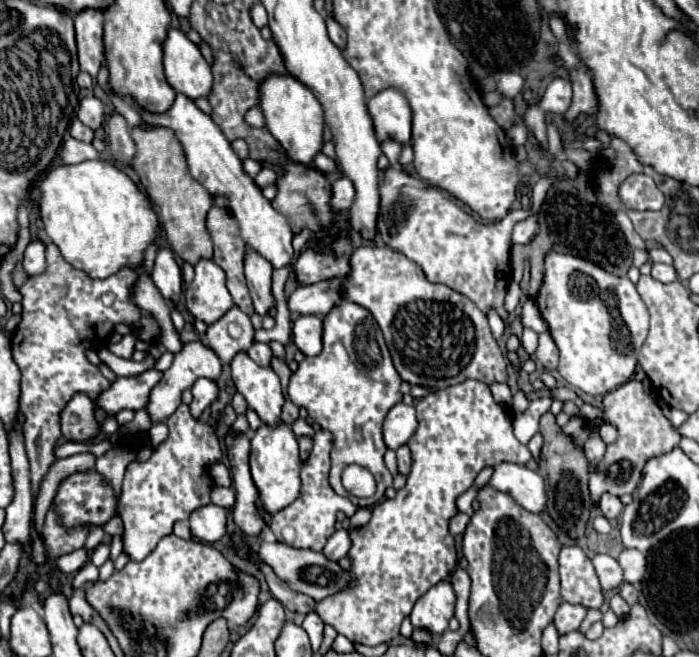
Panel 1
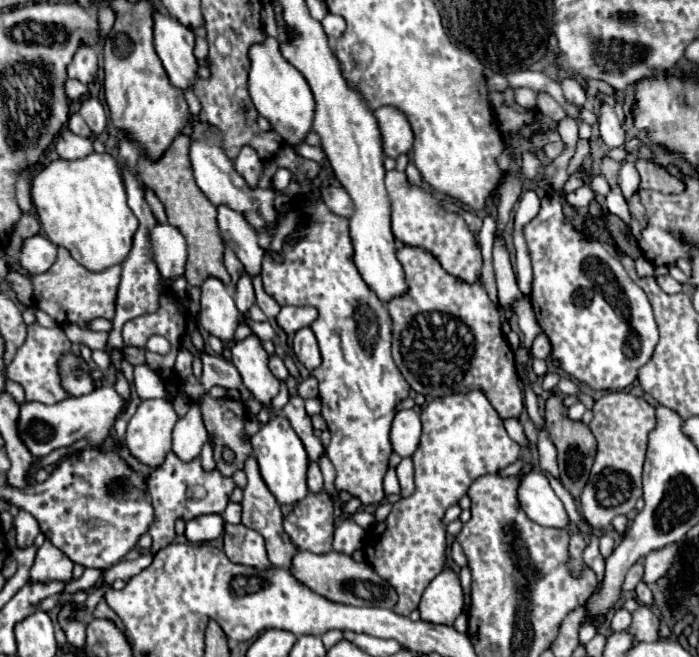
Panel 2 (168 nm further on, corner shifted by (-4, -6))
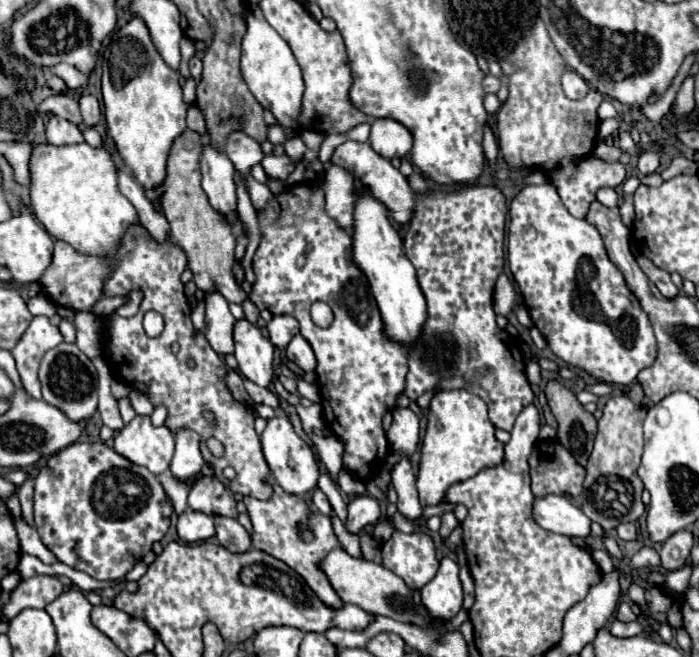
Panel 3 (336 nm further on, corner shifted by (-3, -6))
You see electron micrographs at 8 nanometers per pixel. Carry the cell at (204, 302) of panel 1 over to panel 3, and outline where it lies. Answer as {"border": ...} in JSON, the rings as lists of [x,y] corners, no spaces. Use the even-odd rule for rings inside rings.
{"border":[[[209,292],[205,296],[205,338],[217,354],[233,352],[235,322],[229,302],[219,292]]]}

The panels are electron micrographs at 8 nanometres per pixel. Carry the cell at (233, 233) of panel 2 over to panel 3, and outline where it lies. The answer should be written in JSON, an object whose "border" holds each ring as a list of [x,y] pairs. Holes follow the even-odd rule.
{"border":[[[213,146],[203,148],[201,156],[201,174],[203,174],[203,190],[213,206],[227,224],[235,224],[239,220],[237,214],[237,184],[235,184],[235,168],[231,160],[217,152]]]}

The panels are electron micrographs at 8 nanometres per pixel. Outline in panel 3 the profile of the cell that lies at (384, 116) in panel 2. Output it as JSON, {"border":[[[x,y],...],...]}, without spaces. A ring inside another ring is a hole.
{"border":[[[391,118],[373,120],[369,142],[377,154],[381,154],[389,160],[393,156],[403,158],[405,154],[409,154],[409,150],[413,146],[411,132],[403,124],[399,124],[397,120],[391,120]]]}

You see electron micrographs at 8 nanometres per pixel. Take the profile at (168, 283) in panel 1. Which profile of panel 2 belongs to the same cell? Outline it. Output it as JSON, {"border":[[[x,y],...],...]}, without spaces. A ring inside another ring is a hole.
{"border":[[[156,224],[150,230],[154,260],[164,278],[178,278],[186,264],[186,240],[178,228],[170,224]]]}

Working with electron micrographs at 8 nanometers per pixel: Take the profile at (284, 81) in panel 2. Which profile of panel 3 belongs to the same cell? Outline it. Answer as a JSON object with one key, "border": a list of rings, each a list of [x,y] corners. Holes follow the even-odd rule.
{"border":[[[255,6],[247,16],[247,34],[243,36],[243,52],[241,52],[241,72],[251,94],[265,110],[269,110],[277,118],[279,126],[299,132],[301,130],[299,112],[301,112],[301,100],[305,90],[301,68],[287,42],[263,18],[259,6]]]}

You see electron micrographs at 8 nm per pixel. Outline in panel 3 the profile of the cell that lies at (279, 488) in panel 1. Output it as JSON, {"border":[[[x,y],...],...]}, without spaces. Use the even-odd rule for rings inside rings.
{"border":[[[281,412],[275,418],[271,418],[267,422],[267,428],[261,434],[261,448],[263,448],[263,456],[269,464],[269,474],[271,478],[287,492],[287,494],[295,494],[301,496],[305,492],[309,492],[315,484],[317,484],[317,476],[319,476],[319,466],[317,460],[313,456],[313,450],[307,446],[307,442],[303,438],[299,438],[289,422],[289,418]]]}

